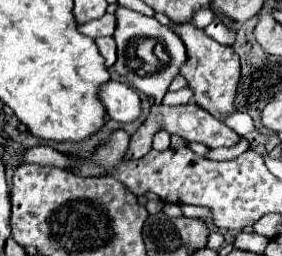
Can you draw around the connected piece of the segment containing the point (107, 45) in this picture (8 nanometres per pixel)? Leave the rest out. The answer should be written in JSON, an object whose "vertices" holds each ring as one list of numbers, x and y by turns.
{"vertices":[[106,36,106,38,96,38,96,46,100,50,100,54,104,56,104,64,106,68,110,68,114,62,116,62,116,42,112,36]]}

